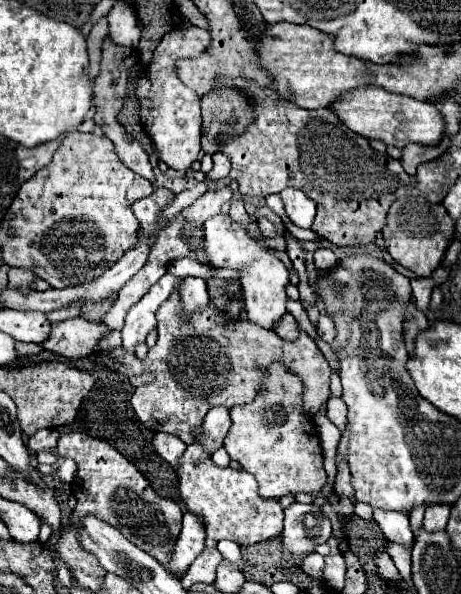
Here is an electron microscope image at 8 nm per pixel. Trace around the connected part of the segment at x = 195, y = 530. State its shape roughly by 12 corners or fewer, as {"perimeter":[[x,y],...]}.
{"perimeter":[[186,512],[166,570],[182,578],[204,550],[204,524]]}

